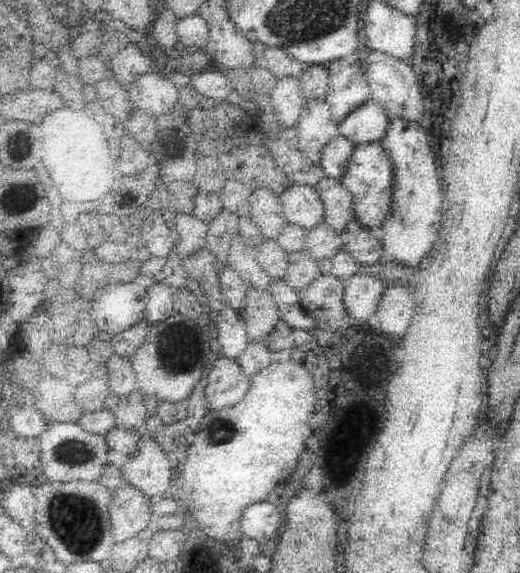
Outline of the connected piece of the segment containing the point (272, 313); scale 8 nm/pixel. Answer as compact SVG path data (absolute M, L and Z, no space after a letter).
M262 266L259 274L266 274L270 278L268 286L260 290L254 286L254 282L248 278L246 306L239 311L248 329L249 342L265 342L267 336L273 331L273 328L280 321L280 311L272 298L272 280L282 282L280 278L272 278Z

